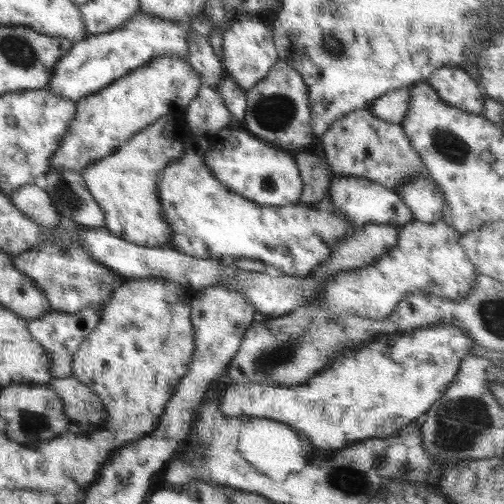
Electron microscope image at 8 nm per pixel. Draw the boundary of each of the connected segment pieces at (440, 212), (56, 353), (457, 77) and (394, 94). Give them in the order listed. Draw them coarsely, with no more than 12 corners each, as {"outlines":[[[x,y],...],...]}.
{"outlines":[[[430,174],[394,191],[416,220],[444,217],[444,194]],[[101,313],[45,314],[27,321],[48,350],[54,378],[71,376],[72,359]],[[442,66],[426,81],[448,104],[482,115],[486,95],[468,72]],[[410,85],[370,104],[374,116],[398,125],[406,117]]]}

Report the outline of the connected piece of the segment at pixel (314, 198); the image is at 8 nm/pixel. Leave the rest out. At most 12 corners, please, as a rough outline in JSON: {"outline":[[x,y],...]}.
{"outline":[[311,151],[294,158],[304,181],[301,206],[314,207],[334,177],[325,158]]}

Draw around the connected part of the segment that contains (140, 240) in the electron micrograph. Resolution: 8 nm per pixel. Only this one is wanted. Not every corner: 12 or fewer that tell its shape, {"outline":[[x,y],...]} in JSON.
{"outline":[[171,110],[80,174],[108,231],[168,247],[162,170],[192,138]]}

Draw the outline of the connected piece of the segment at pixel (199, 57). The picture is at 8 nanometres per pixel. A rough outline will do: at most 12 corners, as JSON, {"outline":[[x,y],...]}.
{"outline":[[190,32],[188,64],[215,88],[224,76],[206,38]]}

